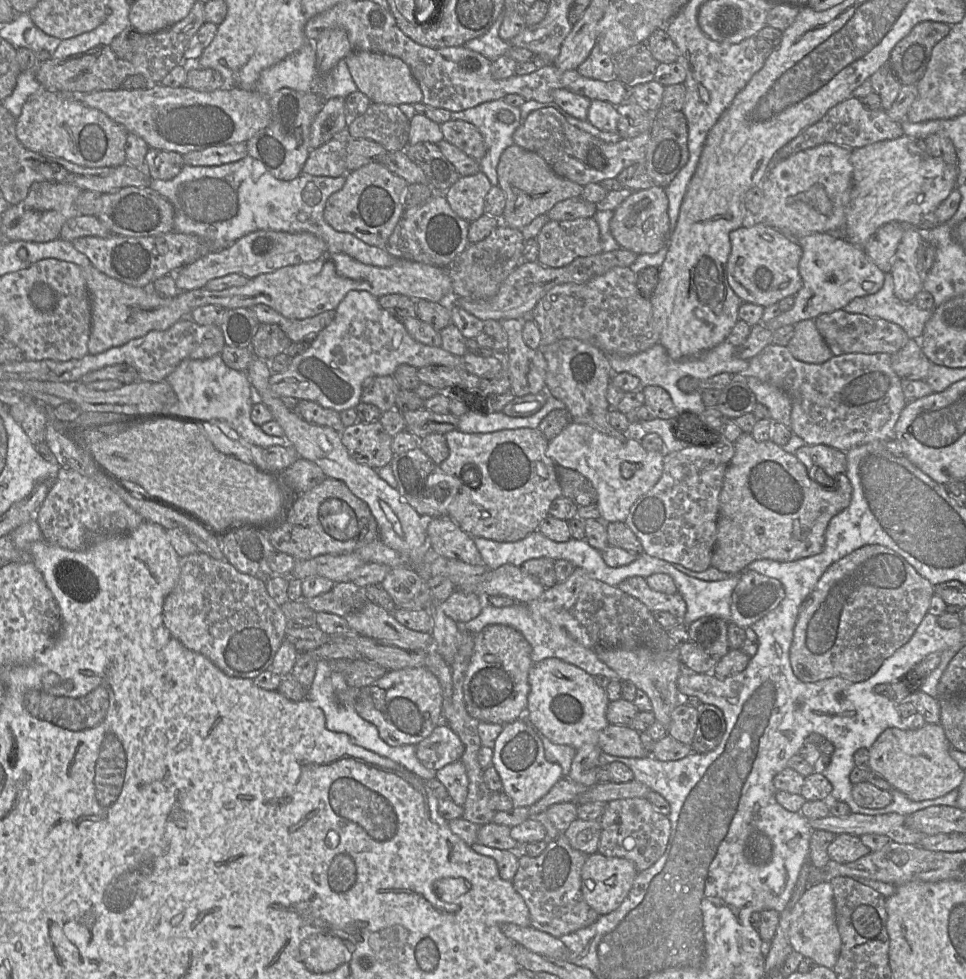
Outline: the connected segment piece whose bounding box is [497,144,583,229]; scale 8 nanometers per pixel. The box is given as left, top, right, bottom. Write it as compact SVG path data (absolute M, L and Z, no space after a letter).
M517 144L507 147L497 166L498 185L506 195L506 205L500 218L505 225L522 229L533 219L547 213L556 203L581 196L583 186L557 175L537 153Z

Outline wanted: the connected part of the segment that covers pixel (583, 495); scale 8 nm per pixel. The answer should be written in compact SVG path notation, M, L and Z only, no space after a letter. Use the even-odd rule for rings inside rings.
M554 463L554 471L562 497L572 500L578 507L596 504L596 491L583 475L557 463Z

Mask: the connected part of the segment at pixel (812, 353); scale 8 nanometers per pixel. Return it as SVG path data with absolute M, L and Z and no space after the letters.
M815 319L800 321L794 325L794 335L787 348L794 358L811 364L828 361L833 354L817 330Z

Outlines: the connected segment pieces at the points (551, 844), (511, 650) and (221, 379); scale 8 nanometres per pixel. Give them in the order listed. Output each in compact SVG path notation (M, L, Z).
M563 833L549 841L539 856L520 856L518 870L511 881L529 909L530 926L560 938L590 926L599 918L581 892L581 872L587 856L573 849Z
M500 624L484 627L474 636L473 654L463 682L468 714L479 722L506 725L527 714L528 675L534 663L531 646L516 629Z
M219 354L203 360L185 359L165 381L173 388L177 401L172 405L164 405L162 413L176 418L189 418L185 420L190 421L219 421L236 431L247 442L262 448L290 446L284 436L267 435L261 427L252 422L250 414L256 396L247 373L229 368Z

